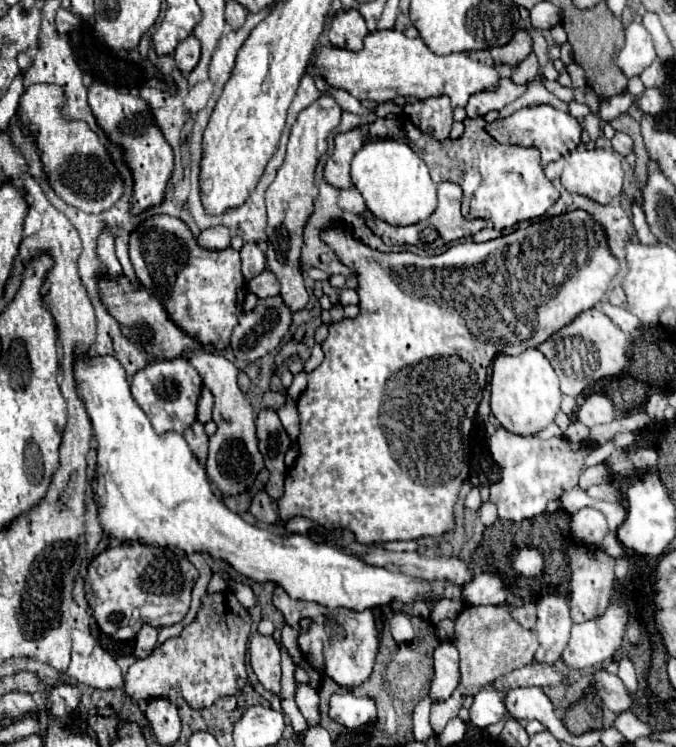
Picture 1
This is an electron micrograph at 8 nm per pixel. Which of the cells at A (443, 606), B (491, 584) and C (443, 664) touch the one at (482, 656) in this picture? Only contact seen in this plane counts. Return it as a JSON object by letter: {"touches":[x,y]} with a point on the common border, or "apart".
{"A":{"touches":[459,613]},"B":{"touches":[485,605]},"C":{"touches":[459,672]}}

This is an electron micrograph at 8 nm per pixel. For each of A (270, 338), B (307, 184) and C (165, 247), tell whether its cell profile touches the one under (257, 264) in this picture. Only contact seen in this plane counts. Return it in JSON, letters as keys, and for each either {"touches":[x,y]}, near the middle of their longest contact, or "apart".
{"A":"apart","B":{"touches":[265,260]},"C":{"touches":[240,268]}}

